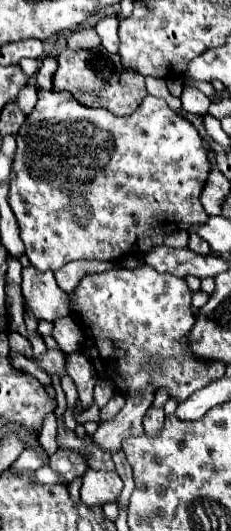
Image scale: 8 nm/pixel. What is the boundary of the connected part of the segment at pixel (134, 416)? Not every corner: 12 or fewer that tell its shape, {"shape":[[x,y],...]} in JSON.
{"shape":[[156,386],[140,392],[140,404],[126,404],[92,438],[114,452],[124,438],[144,434],[142,420]]}

